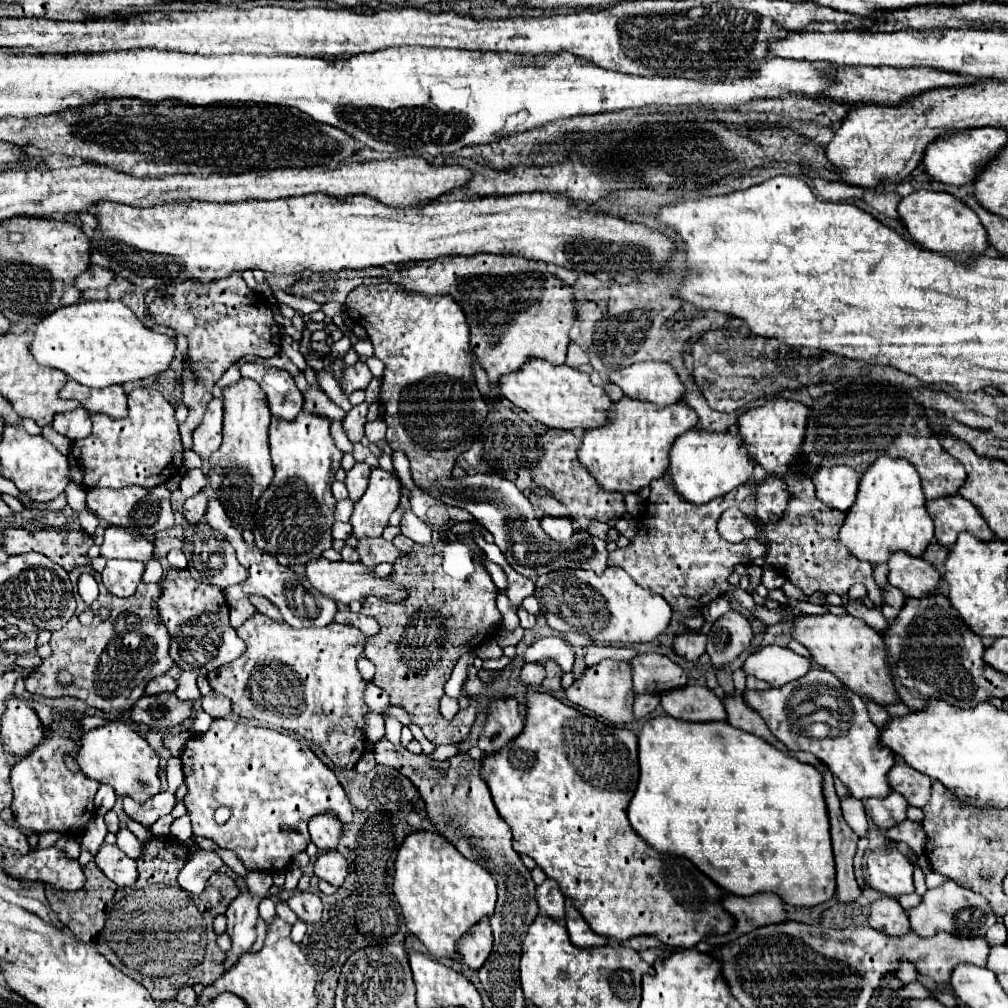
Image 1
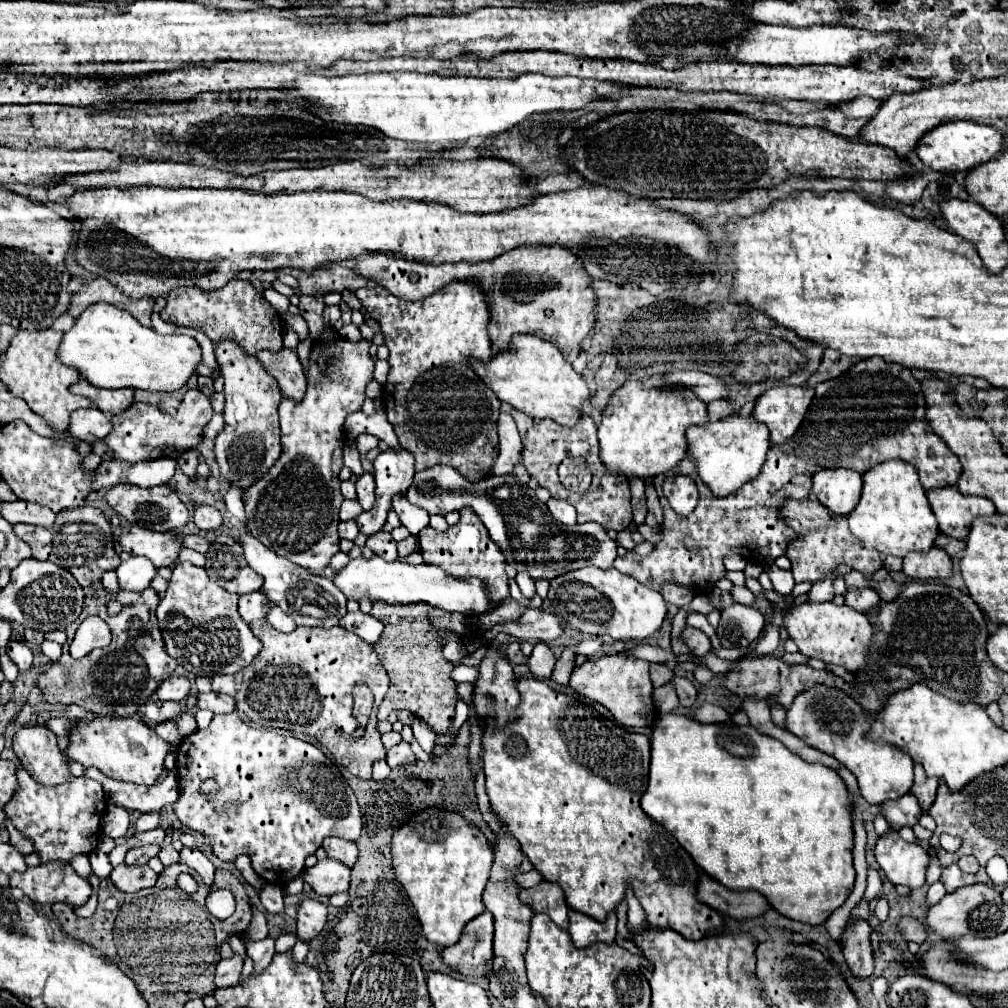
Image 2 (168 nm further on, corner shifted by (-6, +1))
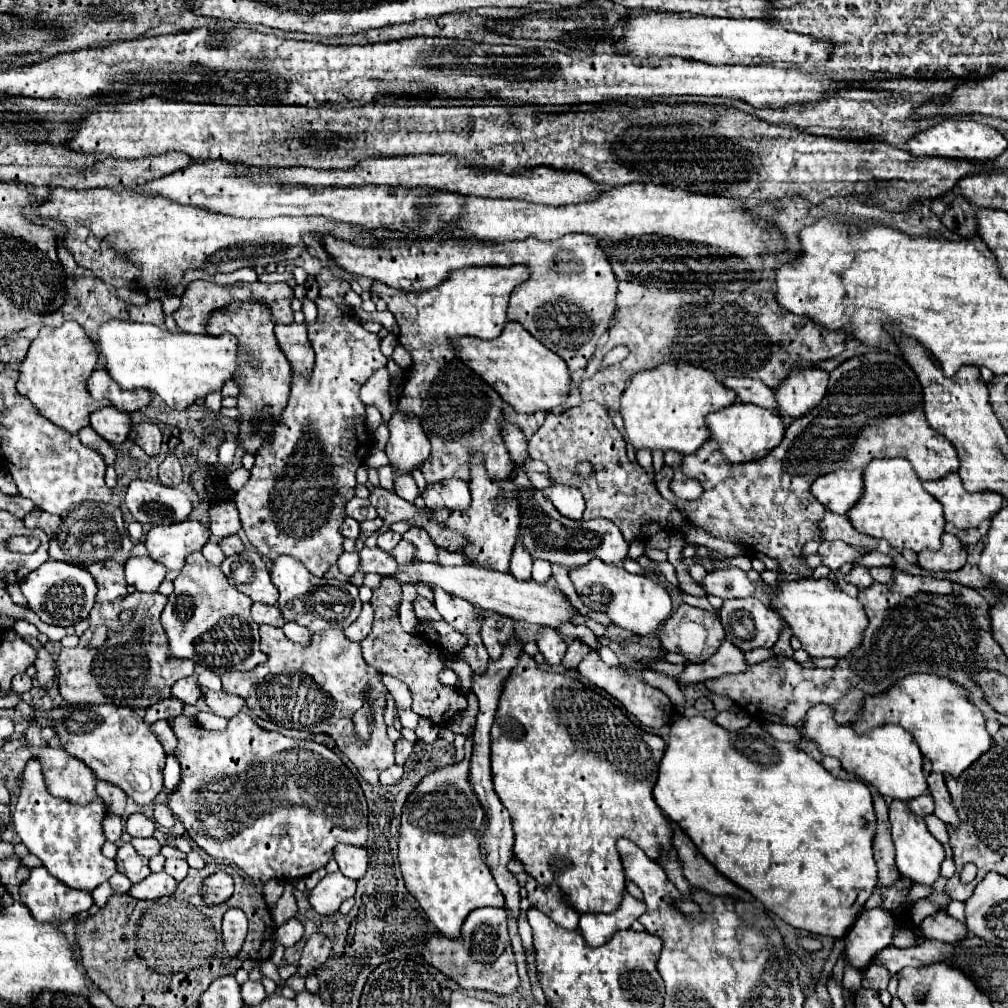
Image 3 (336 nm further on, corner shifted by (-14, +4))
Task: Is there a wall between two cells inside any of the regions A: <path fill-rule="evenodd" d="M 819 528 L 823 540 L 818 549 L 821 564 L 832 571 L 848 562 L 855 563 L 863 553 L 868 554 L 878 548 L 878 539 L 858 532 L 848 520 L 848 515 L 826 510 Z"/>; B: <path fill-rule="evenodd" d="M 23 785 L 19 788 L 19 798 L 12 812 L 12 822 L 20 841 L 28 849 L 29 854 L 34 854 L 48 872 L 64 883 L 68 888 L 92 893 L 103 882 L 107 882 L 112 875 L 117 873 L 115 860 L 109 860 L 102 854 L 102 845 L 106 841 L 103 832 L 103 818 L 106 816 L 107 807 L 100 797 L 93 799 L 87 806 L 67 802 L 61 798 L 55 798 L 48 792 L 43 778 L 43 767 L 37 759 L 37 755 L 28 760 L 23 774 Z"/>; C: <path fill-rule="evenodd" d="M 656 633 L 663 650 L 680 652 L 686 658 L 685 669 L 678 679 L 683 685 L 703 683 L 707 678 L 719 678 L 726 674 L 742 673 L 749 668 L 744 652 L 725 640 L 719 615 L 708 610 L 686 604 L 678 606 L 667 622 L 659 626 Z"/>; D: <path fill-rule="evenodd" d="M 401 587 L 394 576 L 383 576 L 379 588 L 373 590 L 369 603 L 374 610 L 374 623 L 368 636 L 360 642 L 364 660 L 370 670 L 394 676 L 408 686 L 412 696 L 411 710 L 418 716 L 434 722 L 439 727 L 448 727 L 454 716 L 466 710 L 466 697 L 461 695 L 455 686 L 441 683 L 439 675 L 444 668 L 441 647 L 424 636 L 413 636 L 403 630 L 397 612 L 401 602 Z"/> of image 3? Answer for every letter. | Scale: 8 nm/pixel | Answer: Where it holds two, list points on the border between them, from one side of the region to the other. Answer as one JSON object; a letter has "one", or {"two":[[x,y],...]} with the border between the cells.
{"A":{"two":[[823,540],[841,539],[863,552]]},"B":"one","C":{"two":[[724,639],[719,647],[705,660],[686,665]]},"D":"one"}

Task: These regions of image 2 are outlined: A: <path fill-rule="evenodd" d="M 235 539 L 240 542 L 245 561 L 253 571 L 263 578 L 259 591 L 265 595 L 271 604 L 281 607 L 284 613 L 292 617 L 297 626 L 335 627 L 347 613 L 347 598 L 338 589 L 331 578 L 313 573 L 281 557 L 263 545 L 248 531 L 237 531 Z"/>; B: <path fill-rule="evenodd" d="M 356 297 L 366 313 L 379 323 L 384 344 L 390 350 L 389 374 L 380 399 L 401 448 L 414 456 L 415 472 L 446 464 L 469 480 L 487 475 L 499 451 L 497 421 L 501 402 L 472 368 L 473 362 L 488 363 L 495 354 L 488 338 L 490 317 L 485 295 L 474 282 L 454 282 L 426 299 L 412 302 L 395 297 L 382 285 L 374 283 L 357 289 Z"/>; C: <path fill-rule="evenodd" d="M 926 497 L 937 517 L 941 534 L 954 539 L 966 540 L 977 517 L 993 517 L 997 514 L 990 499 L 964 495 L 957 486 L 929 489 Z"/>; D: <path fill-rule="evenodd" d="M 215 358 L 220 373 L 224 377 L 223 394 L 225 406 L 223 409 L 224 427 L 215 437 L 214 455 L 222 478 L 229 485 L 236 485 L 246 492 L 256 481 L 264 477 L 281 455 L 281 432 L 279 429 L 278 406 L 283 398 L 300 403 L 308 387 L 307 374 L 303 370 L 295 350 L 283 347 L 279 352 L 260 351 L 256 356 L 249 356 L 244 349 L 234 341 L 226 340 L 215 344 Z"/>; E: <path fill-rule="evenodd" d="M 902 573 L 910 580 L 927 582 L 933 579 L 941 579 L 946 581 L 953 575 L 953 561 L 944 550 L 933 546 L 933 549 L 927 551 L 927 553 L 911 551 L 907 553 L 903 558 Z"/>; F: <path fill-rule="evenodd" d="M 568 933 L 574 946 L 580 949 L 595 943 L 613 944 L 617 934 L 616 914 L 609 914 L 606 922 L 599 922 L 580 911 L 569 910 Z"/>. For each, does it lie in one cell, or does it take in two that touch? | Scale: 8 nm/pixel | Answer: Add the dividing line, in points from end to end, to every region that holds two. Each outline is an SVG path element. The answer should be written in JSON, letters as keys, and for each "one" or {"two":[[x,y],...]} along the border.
{"A":"one","B":"one","C":"one","D":{"two":[[254,356],[275,380],[279,393],[283,397]]},"E":"one","F":"one"}

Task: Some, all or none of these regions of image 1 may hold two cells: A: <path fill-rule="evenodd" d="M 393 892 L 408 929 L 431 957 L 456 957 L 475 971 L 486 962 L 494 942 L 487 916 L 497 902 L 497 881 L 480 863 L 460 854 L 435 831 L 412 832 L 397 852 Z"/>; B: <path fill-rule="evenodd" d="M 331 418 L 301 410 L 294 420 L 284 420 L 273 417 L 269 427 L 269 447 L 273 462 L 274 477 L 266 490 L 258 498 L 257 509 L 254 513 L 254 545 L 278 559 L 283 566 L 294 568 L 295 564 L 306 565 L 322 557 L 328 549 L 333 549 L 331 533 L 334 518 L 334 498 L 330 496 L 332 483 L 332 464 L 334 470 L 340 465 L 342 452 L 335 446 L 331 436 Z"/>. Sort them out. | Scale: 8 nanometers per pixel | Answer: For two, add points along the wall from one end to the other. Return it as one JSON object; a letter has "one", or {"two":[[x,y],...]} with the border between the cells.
{"A":{"two":[[486,917],[482,917],[457,941],[456,956]]},"B":"one"}

